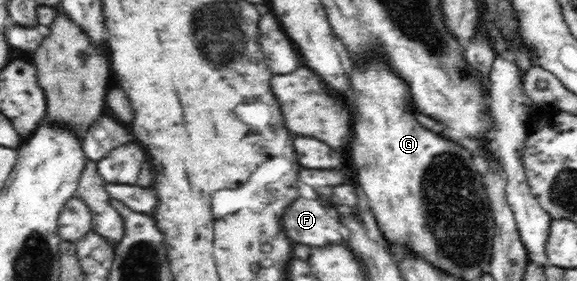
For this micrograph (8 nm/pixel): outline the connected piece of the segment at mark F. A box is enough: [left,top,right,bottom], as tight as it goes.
[283,198,346,246]

